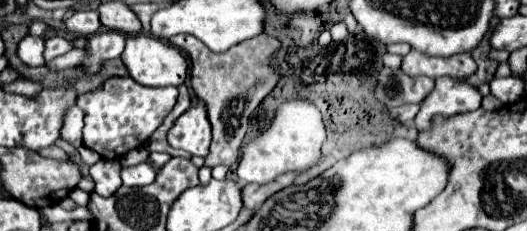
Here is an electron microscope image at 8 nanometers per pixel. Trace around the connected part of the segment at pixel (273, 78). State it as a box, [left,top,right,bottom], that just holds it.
[170,35,280,165]

